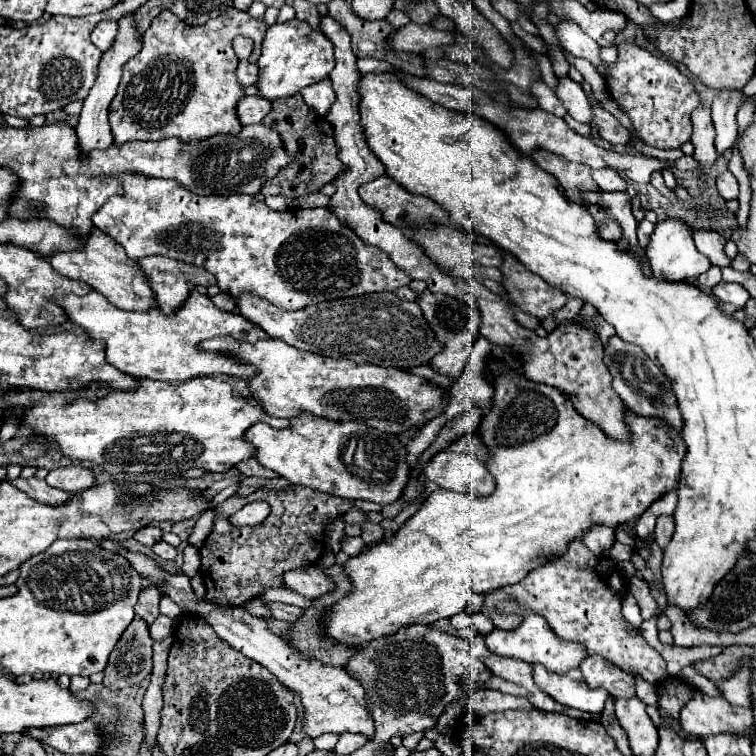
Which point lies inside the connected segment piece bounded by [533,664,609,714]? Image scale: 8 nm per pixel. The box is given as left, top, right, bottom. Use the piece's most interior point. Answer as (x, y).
(569, 689)

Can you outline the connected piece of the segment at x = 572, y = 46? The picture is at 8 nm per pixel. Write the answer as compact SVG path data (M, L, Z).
M561 20L561 22L557 24L557 28L555 28L555 34L557 34L557 40L559 40L559 44L561 44L563 50L567 50L567 52L573 54L573 56L591 60L591 62L597 66L599 74L605 76L607 64L599 60L599 50L601 50L599 44L597 44L593 38L589 38L577 24Z

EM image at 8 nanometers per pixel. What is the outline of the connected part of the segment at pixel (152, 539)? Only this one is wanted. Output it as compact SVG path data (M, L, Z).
M151 524L149 528L137 532L137 534L135 534L135 540L139 540L141 544L145 544L145 546L151 548L151 546L155 546L157 542L161 542L161 536L163 536L163 530L161 530L157 524Z

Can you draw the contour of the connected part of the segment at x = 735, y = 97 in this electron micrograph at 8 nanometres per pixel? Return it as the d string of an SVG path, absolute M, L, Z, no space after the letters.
M723 90L713 98L711 110L713 110L713 126L717 130L715 148L719 154L723 154L727 148L733 146L737 138L737 110L741 106L743 92L739 90Z

